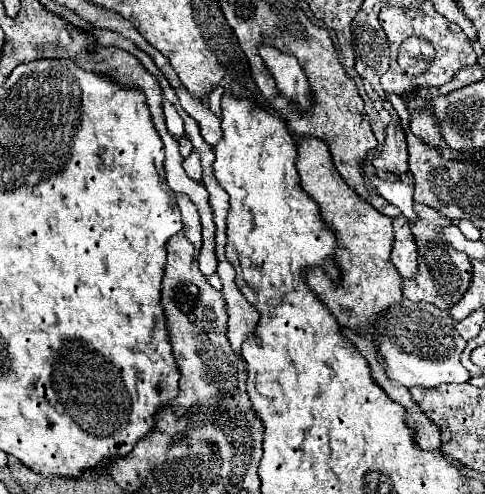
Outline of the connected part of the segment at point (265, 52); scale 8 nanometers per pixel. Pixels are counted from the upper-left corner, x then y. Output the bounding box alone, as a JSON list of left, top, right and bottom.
[259,46,311,110]

